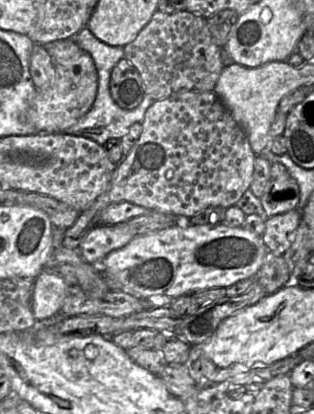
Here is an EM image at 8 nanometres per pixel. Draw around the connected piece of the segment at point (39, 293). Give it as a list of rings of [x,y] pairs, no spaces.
[[[42,270],[34,279],[32,312],[36,320],[55,315],[60,310],[69,289],[63,277],[47,270]]]

